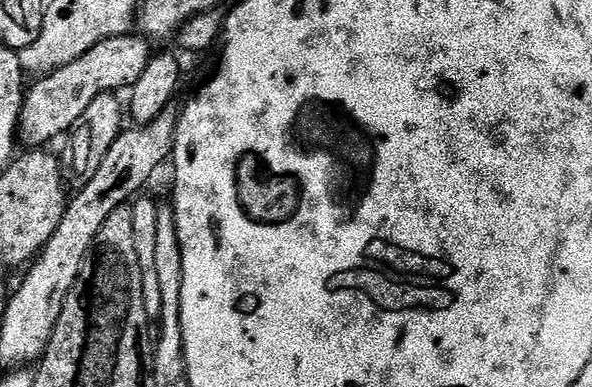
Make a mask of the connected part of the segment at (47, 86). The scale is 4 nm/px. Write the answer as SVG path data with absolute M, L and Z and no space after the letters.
M128 34L119 37L105 39L93 46L91 50L77 58L77 60L63 66L61 69L44 75L34 87L33 85L26 91L24 106L20 112L20 120L17 122L18 141L27 148L43 148L51 140L61 136L64 137L72 130L75 120L83 116L84 109L95 100L95 97L105 94L121 92L121 89L132 89L143 76L143 71L149 63L151 57L150 43L140 35Z

